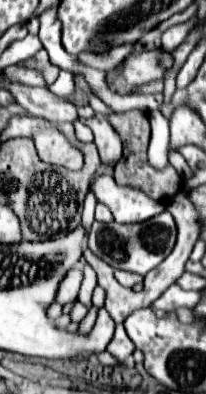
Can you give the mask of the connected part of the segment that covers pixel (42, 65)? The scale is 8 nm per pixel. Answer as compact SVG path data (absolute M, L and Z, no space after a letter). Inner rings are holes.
M42 49L42 51L38 51L34 57L26 59L26 61L22 63L22 67L30 67L30 69L40 71L40 73L46 77L46 83L48 83L48 85L50 85L50 83L58 77L58 73L60 73L60 69L58 69L58 67L54 67L54 65L50 63L48 53L46 53L44 49Z

